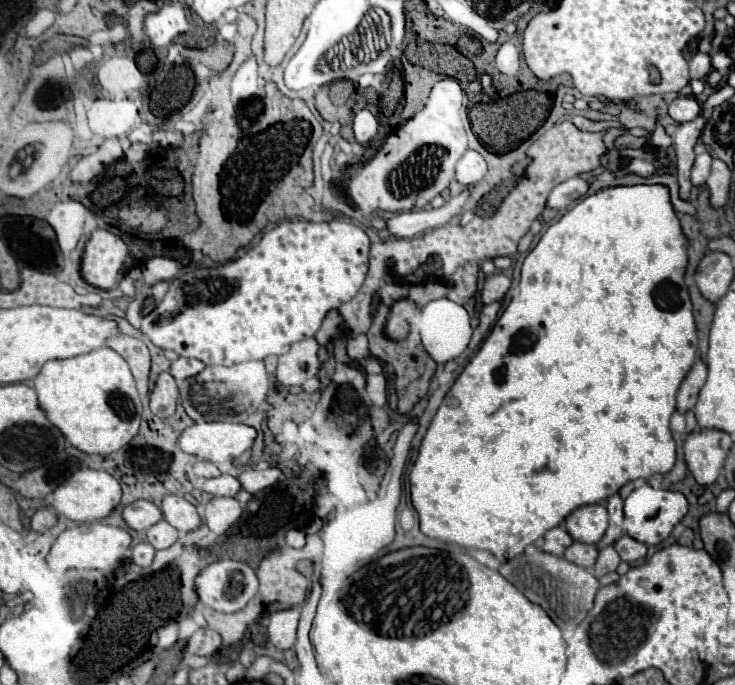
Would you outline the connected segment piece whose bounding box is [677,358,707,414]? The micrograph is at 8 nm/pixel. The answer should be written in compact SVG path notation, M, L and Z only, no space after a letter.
M697 358L695 366L691 368L691 372L687 374L687 378L683 380L683 384L677 392L677 412L685 414L685 412L693 410L697 396L699 396L699 390L705 384L705 378L707 378L707 366L705 366L705 362L701 362Z

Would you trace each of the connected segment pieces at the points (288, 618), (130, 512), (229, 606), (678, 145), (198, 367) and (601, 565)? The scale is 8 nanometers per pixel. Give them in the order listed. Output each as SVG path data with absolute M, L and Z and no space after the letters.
M299 608L275 612L267 628L271 644L279 650L293 648L295 636L297 636L297 622L299 622Z
M137 500L129 506L125 506L125 510L123 510L123 520L127 522L127 526L131 530L137 530L137 532L147 530L149 526L157 524L161 518L163 518L161 508L149 500Z
M219 558L207 564L195 576L195 592L199 602L217 612L241 610L257 592L259 580L255 570L245 562Z
M697 116L695 120L681 124L673 136L675 154L677 154L677 178L679 178L679 186L681 186L681 198L685 198L685 200L689 198L689 192L691 192L689 170L695 160L693 146L701 136L703 124L705 124L705 116Z
M177 358L175 362L171 362L171 376L175 380L183 380L183 378L191 378L195 374L199 374L201 370L205 368L205 364L201 360L195 360L195 358Z
M607 546L607 548L603 548L603 550L599 552L599 558L597 558L595 566L593 566L593 574L595 574L597 578L601 578L601 576L605 576L607 572L613 572L613 570L619 566L619 562L621 562L621 558L619 558L619 554L615 552L615 548L613 548L613 546Z

